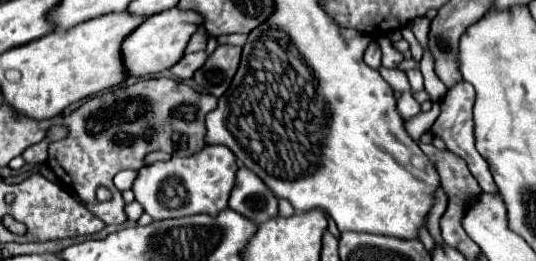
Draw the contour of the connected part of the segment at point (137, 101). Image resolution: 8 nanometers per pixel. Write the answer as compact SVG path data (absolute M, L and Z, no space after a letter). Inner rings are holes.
M150 78L132 86L118 88L94 98L88 98L72 114L58 116L56 124L70 128L68 138L48 146L48 166L70 186L82 204L104 224L124 224L124 198L112 178L126 168L138 170L146 166L144 158L150 152L168 152L170 156L190 156L204 146L204 118L214 110L216 98L200 94L176 78ZM106 186L112 192L110 202L96 202L96 188Z

